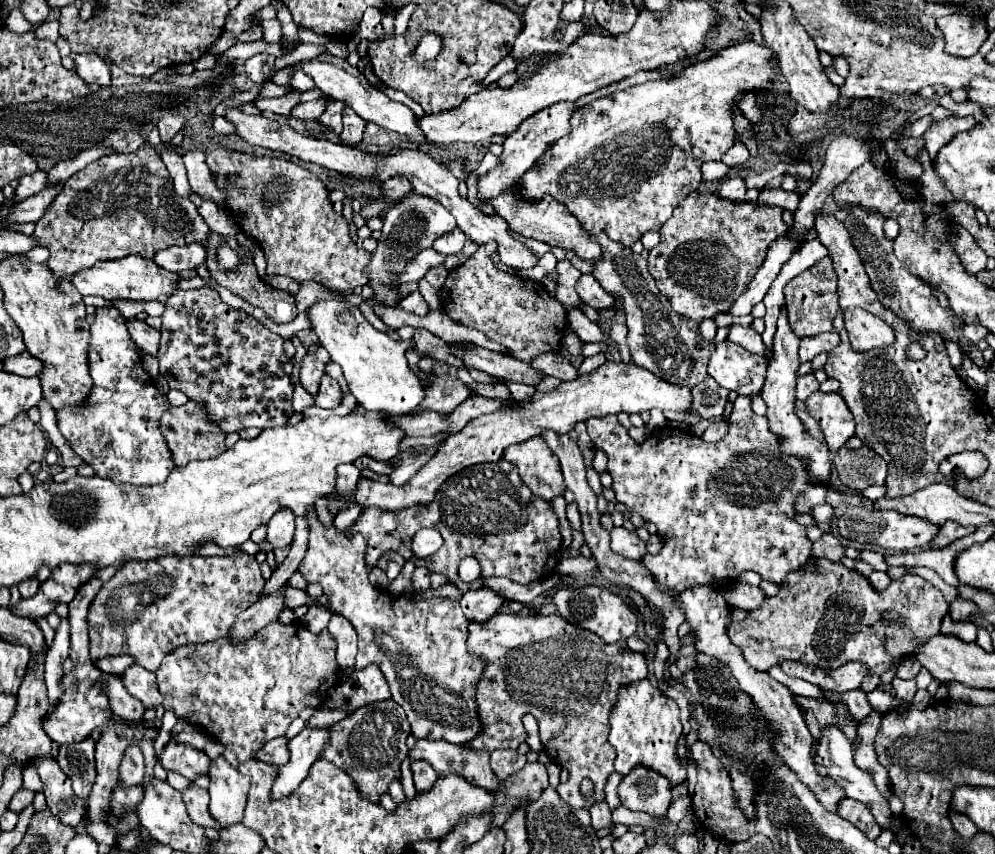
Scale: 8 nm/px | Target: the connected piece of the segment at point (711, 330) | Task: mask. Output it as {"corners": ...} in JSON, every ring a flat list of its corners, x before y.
{"corners":[[706,318,706,320,702,320,702,322,698,324,698,332,700,332,700,336,702,336,706,342,714,342,716,330,718,330,718,326,716,326,714,318]]}

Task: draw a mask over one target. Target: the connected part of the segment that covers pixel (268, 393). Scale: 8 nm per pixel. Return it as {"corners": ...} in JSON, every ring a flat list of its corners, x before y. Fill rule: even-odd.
{"corners":[[178,290,166,302,166,310,162,314,160,352,156,358,160,364,160,374,168,380,168,386,172,390,184,392,192,402,200,402,208,418,212,418,212,422,220,422,224,434,232,434,250,426,264,430,284,426,294,414,290,378,282,370,290,358,286,356,282,342,282,336,270,332,256,318,226,306,216,290]]}

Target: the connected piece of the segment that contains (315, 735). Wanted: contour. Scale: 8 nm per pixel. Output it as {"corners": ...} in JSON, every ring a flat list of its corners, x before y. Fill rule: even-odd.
{"corners":[[304,728,296,738,288,742,290,760,278,768,276,782,272,784,272,798,284,798,292,794,296,786,308,776,312,762,318,760,324,742,328,742,326,728]]}

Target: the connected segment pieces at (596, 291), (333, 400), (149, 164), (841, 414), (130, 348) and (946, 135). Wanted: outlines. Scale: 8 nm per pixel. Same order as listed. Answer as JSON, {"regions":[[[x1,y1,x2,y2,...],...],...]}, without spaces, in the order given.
{"regions":[[[592,274,580,276,580,280,576,284,576,292,582,298,582,302,594,310,614,308,614,298,600,286,600,282,596,282,596,278]],[[324,374,322,380,320,380,320,388,318,388,318,394,316,394,314,402,320,408,334,408,334,406,340,404,340,394,342,394,340,384,334,378]],[[144,144,138,152,110,154,72,174,48,212,36,222,32,236,52,252,46,260,52,274,70,280,72,274,98,260,116,260,128,254,152,258,158,250,192,242,206,246,208,224,188,198,176,194,162,158,150,144]],[[814,392,806,398,806,412,820,424,830,452,840,450,854,436,854,418,840,394]],[[96,308,96,320,90,326,88,368,94,388,84,406,66,406,56,412,58,428,72,450,90,464,100,478,114,470,114,482,134,486,154,486,172,472,172,454,160,434,160,416,170,408,168,398,150,382,142,368,138,348,130,340,126,318,114,308]],[[950,116,946,120,938,120,934,122,926,134,924,134,924,140,926,140,926,150,930,154,930,158,934,160,938,150,942,146,946,146,958,132,964,132,964,130,970,130,976,126,976,120,974,118,960,118,960,116]]]}

